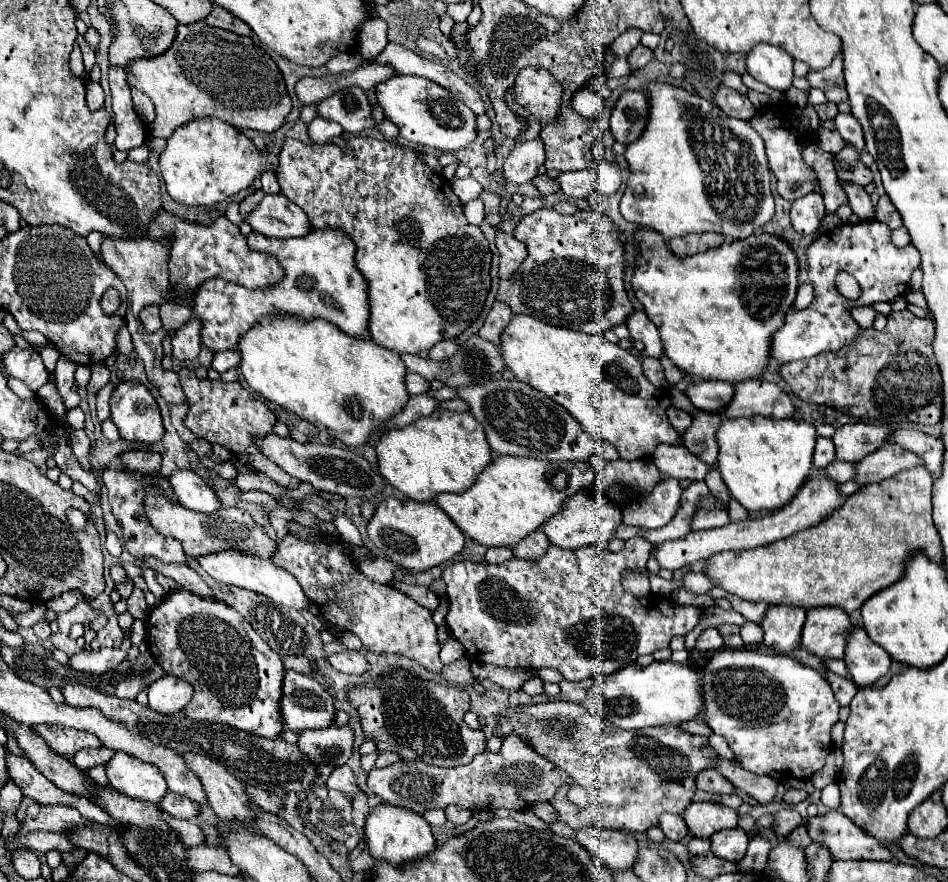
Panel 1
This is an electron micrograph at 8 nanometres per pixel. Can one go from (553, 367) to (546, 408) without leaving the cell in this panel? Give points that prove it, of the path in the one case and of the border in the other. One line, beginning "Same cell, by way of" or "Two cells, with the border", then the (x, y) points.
Two cells, with the border (515, 379), (533, 386), (533, 388), (549, 396), (551, 400), (560, 404), (581, 424), (583, 430), (598, 443)

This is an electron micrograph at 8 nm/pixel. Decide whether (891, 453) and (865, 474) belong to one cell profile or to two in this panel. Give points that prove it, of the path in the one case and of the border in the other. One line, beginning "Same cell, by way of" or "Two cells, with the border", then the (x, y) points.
Same cell, by way of (874, 461)

